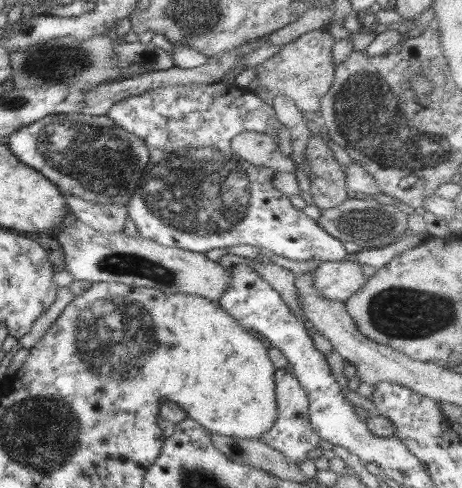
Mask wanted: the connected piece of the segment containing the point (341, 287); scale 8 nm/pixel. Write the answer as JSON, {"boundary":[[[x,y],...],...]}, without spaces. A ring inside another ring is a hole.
{"boundary":[[[349,260],[321,262],[314,271],[315,287],[323,297],[345,303],[367,283],[369,277],[363,274],[361,266],[358,261]]]}

